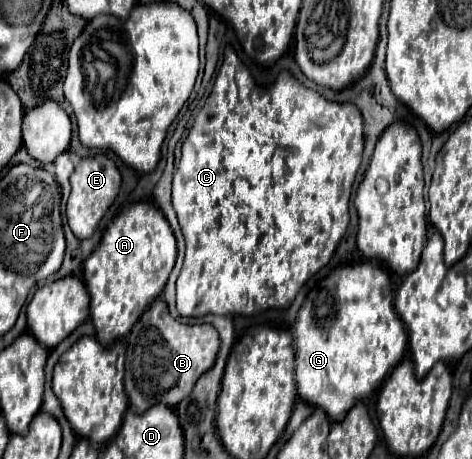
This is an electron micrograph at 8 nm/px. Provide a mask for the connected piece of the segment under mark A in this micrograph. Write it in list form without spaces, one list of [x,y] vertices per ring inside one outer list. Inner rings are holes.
[[[129,205],[111,221],[99,247],[83,265],[83,279],[91,295],[91,321],[101,345],[113,345],[131,331],[141,313],[161,295],[175,259],[175,235],[155,205]]]

